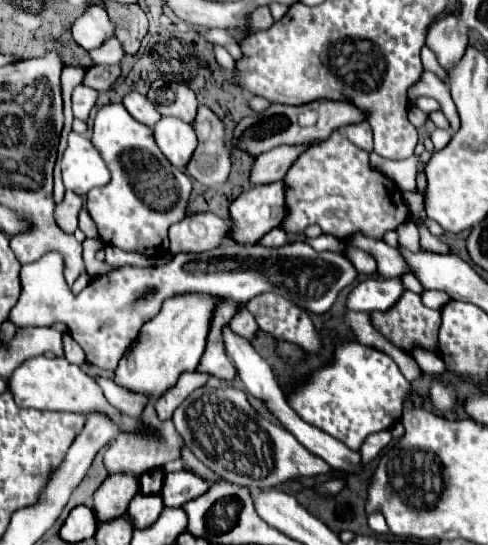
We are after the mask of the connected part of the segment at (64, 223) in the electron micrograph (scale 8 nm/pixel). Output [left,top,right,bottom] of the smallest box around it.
[54,190,82,234]

